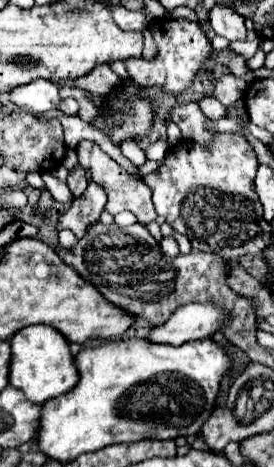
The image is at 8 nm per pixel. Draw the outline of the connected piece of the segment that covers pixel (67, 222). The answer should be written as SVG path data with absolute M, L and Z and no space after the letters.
M90 181L86 193L82 197L74 199L72 207L68 211L64 211L62 215L58 215L56 231L70 229L70 231L76 233L76 237L84 237L86 227L100 217L104 205L106 205L106 193L104 193L104 189L98 183Z

